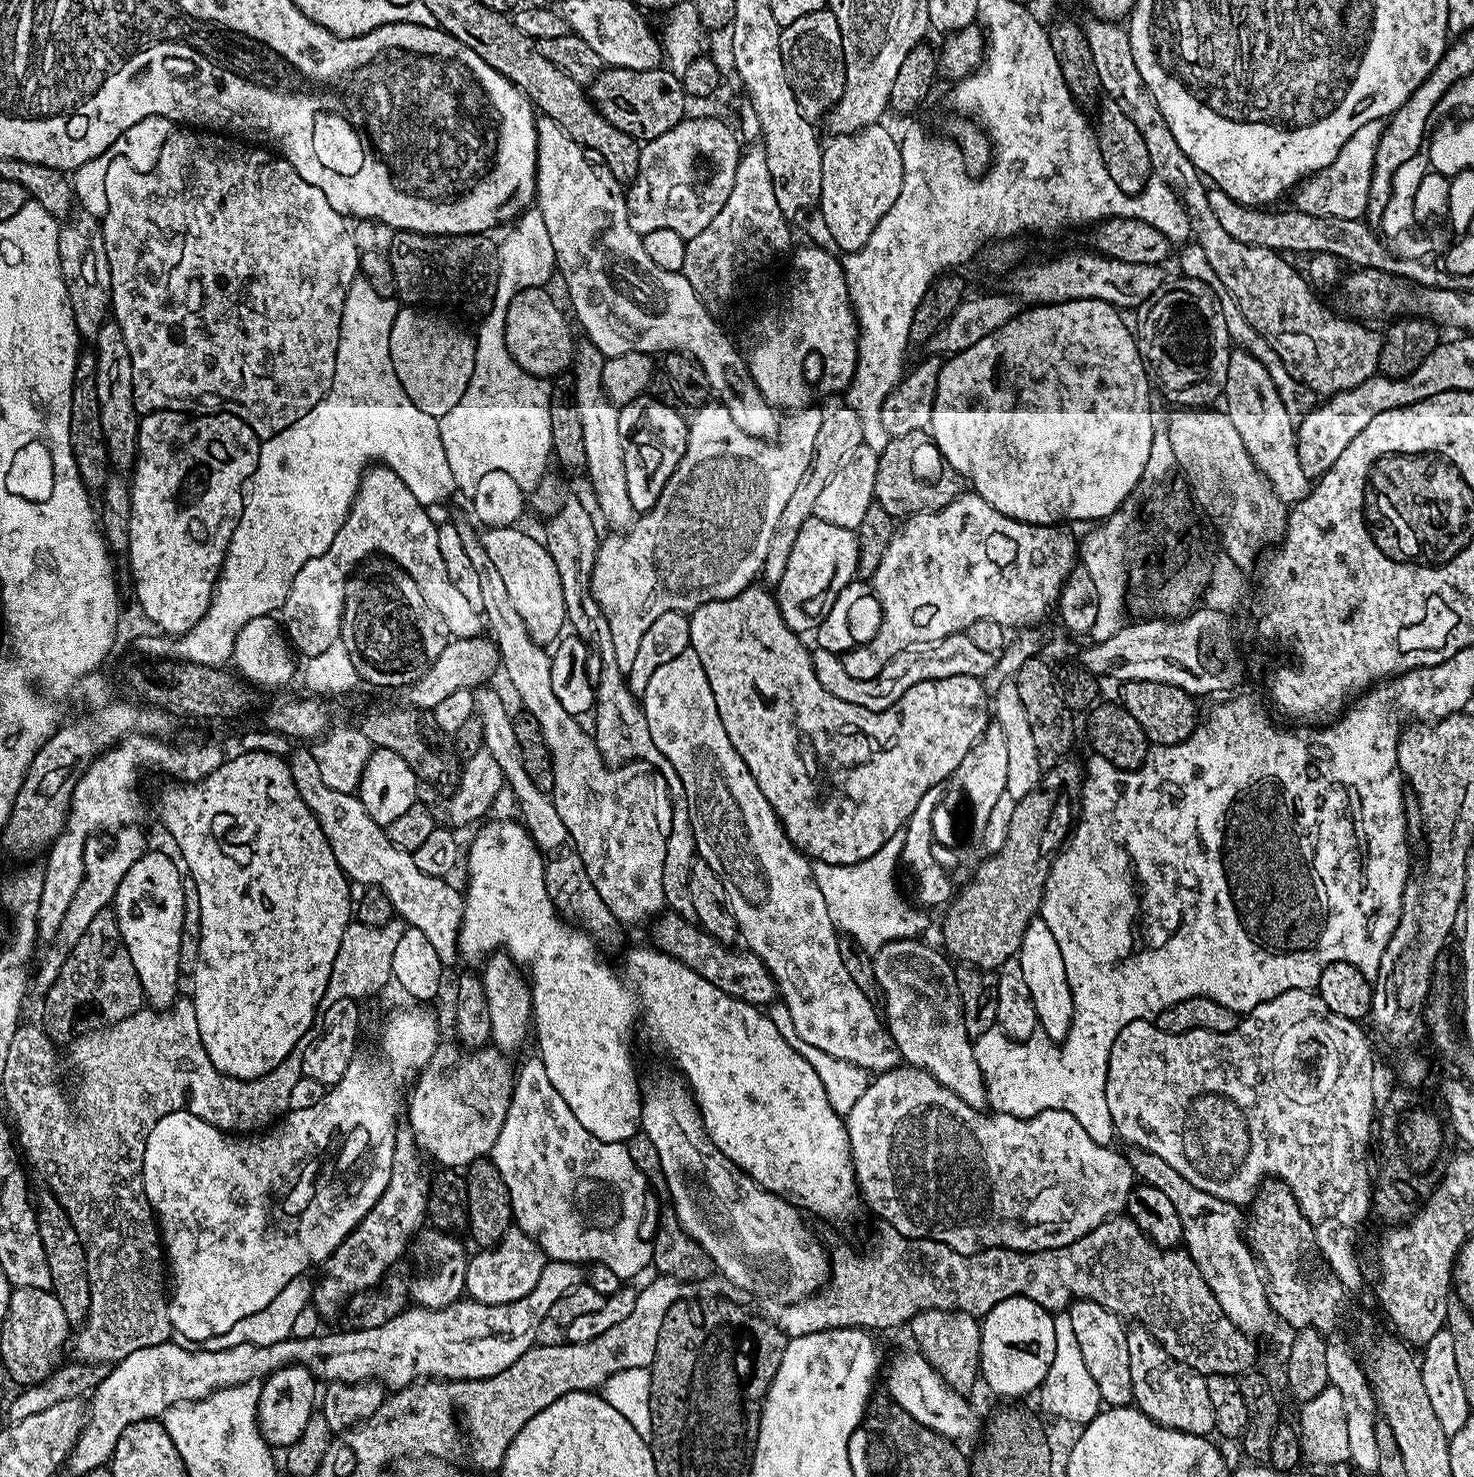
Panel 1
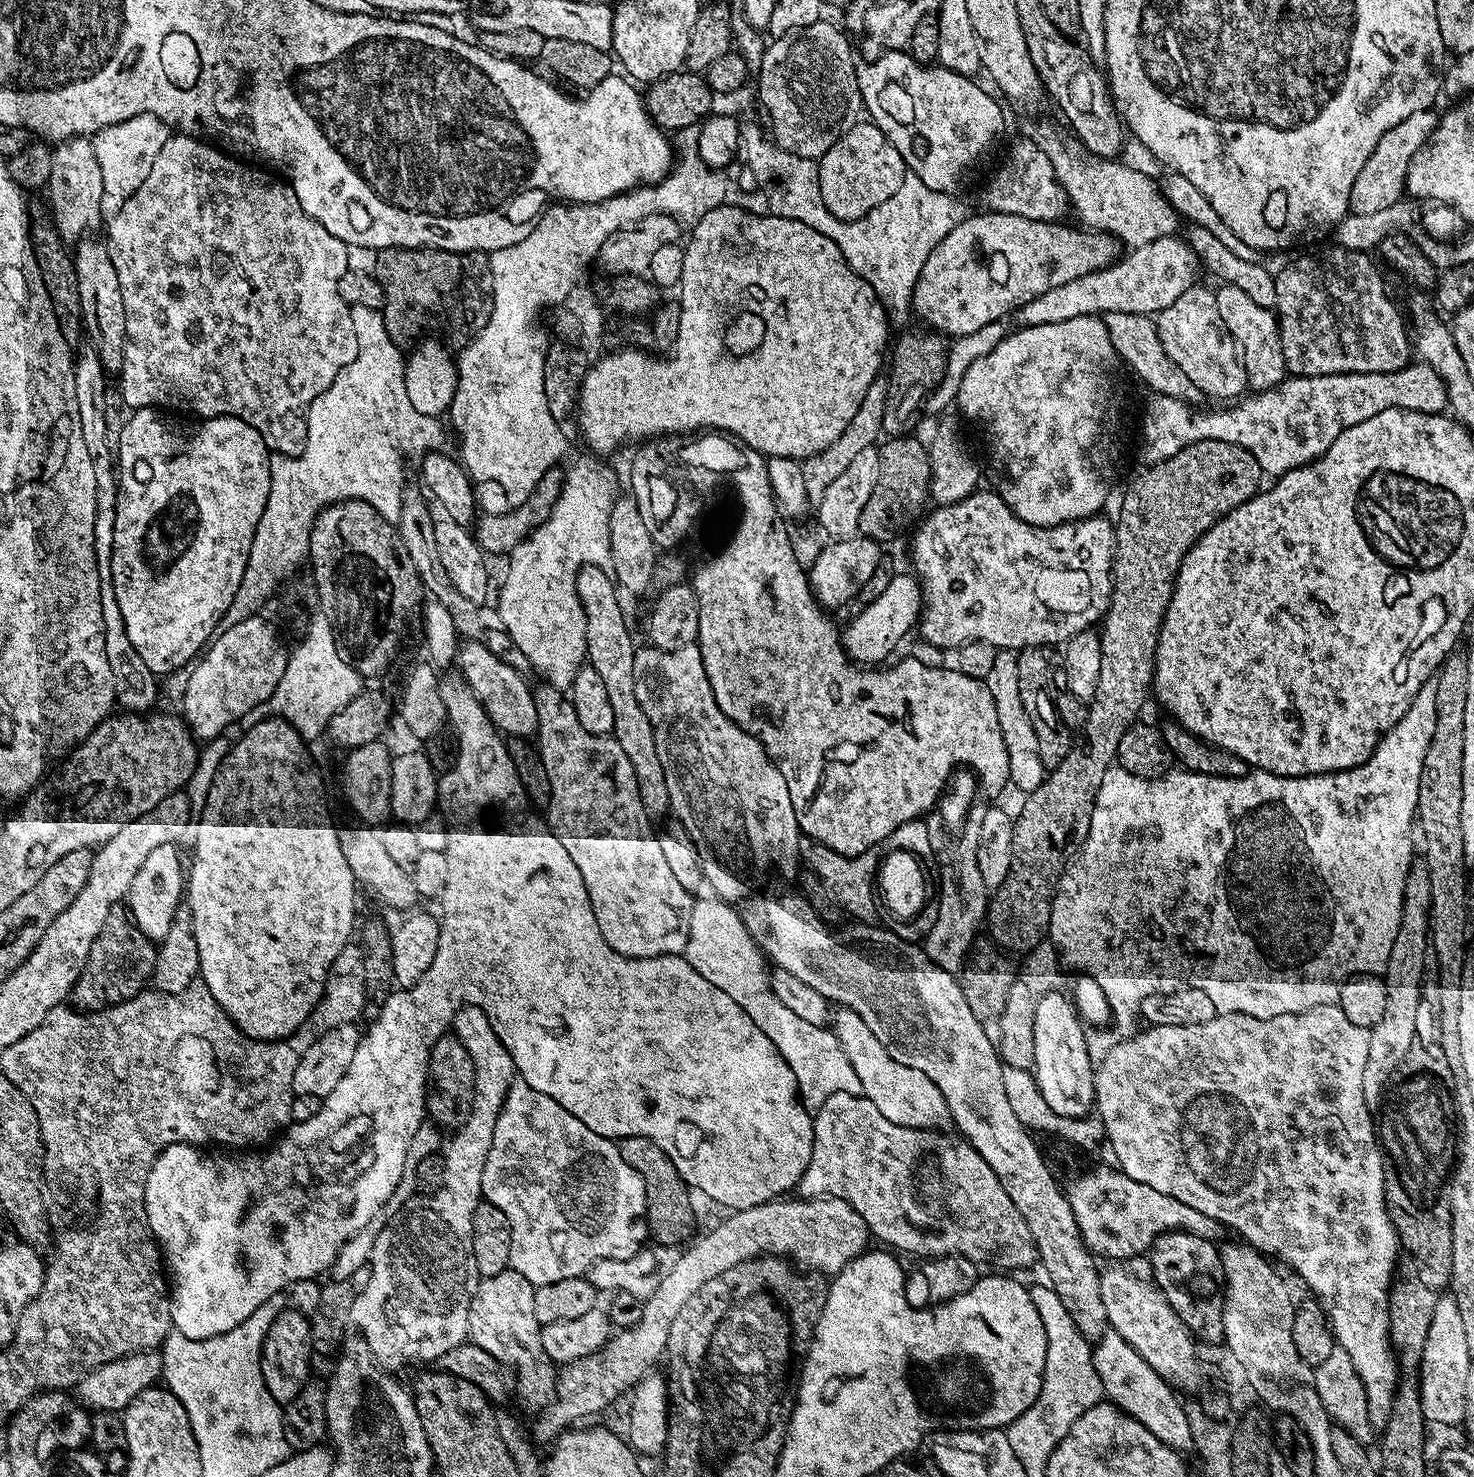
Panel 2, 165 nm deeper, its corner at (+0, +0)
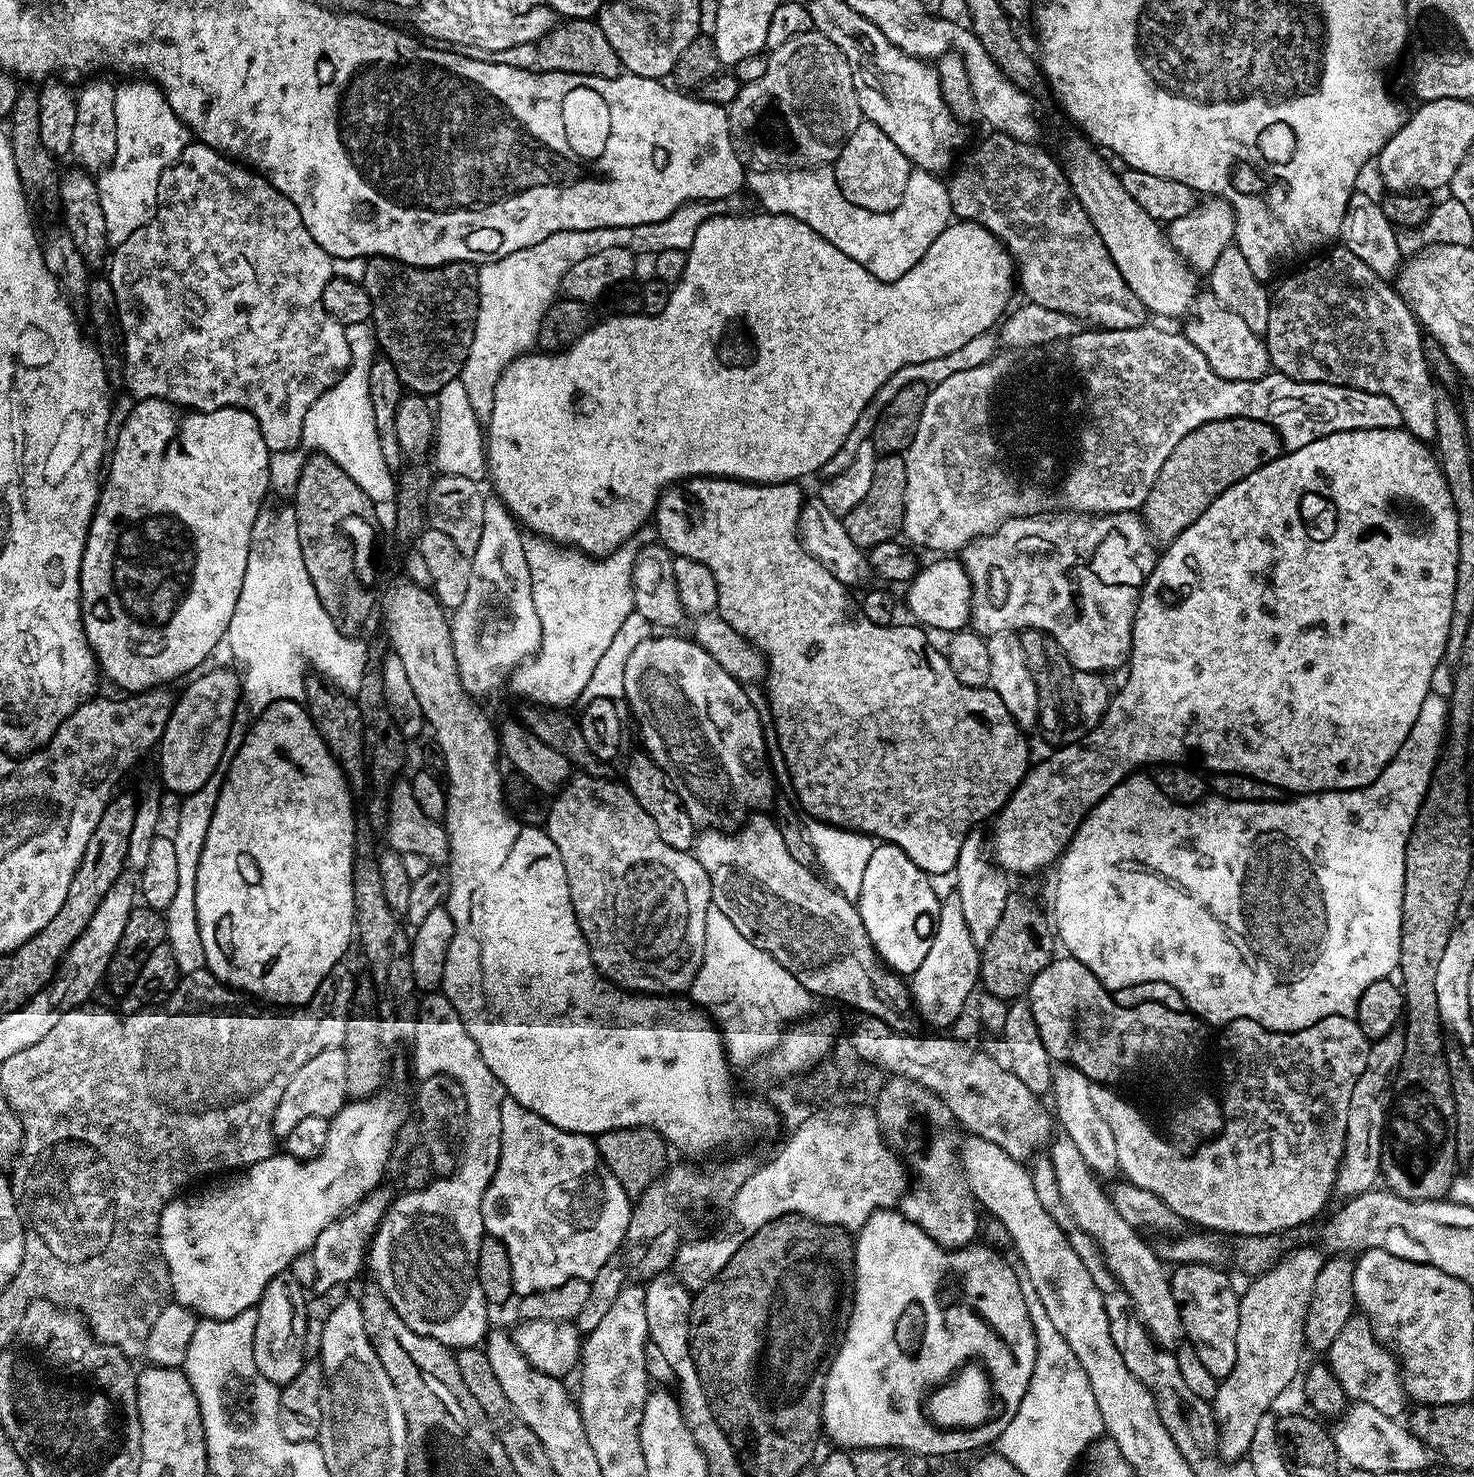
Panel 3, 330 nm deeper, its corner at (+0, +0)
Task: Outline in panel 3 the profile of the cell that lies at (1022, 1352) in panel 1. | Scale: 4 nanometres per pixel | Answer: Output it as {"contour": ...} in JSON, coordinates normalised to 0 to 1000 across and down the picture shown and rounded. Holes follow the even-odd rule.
{"contour":[[[598,819],[592,822],[586,829],[580,835],[579,842],[581,844],[581,868],[578,875],[578,889],[575,891],[575,898],[573,900],[573,908],[570,910],[570,913],[567,915],[566,922],[562,928],[560,933],[560,938],[559,939],[559,946],[558,947],[558,965],[560,972],[565,975],[565,978],[569,979],[573,982],[580,982],[581,980],[613,980],[615,983],[621,983],[628,987],[633,987],[632,986],[646,986],[648,983],[659,983],[661,980],[668,980],[678,974],[680,968],[682,968],[682,965],[685,965],[685,960],[688,960],[688,957],[691,957],[691,952],[693,949],[693,947],[697,940],[697,936],[700,932],[700,928],[703,924],[703,901],[699,895],[699,890],[696,887],[696,882],[693,876],[693,871],[692,870],[692,864],[690,859],[683,856],[677,848],[673,845],[670,845],[666,841],[660,841],[655,845],[640,845],[636,844],[636,841],[634,841],[634,838],[631,838],[623,830],[620,830],[620,827],[617,827],[609,819]],[[621,883],[621,886],[624,888],[624,894],[621,897],[616,896],[613,899],[614,907],[611,905],[611,893],[616,888],[616,885]]]}

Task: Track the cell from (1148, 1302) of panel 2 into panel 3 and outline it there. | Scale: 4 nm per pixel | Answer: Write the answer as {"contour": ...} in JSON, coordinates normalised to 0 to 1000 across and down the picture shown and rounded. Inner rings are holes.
{"contour":[[[723,768],[717,768],[713,773],[713,779],[712,785],[715,789],[715,795],[718,797],[718,806],[720,806],[720,814],[723,814],[729,827],[731,827],[731,830],[734,830],[734,833],[737,833],[737,835],[739,835],[739,838],[742,838],[742,841],[746,844],[750,857],[757,863],[760,870],[765,874],[770,890],[777,897],[785,911],[800,911],[802,907],[801,888],[796,882],[794,861],[790,854],[787,852],[784,844],[781,845],[773,838],[775,836],[772,832],[758,822],[752,808],[749,804],[746,805],[747,800],[741,791],[737,789],[737,784],[734,784],[731,776],[729,776],[728,771]]]}

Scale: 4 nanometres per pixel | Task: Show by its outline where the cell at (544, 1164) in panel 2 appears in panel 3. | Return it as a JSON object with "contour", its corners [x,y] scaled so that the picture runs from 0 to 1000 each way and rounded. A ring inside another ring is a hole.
{"contour":[[[346,741],[341,746],[341,779],[338,792],[327,811],[330,836],[340,840],[346,849],[347,874],[351,878],[381,871],[381,868],[401,868],[423,842],[429,819],[427,808],[407,783],[404,773],[396,766],[385,766],[357,752]]]}

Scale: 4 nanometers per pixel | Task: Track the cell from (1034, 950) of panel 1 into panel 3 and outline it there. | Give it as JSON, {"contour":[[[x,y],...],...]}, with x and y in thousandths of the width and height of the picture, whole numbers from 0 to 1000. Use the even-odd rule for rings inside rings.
{"contour":[[[719,722],[714,725],[712,744],[716,747],[715,749],[718,763],[723,768],[728,771],[729,776],[737,784],[737,789],[739,789],[744,797],[750,798],[759,791],[758,776],[756,774],[756,767],[753,766],[753,760],[745,754],[742,749],[742,743],[739,741],[742,732],[737,727],[727,722]]]}

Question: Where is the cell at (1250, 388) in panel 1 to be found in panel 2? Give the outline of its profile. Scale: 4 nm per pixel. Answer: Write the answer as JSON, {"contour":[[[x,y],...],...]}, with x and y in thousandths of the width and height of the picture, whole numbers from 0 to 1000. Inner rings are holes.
{"contour":[[[830,192],[824,196],[826,204],[826,213],[829,213],[829,218],[840,234],[841,244],[847,254],[847,263],[850,266],[858,265],[866,263],[872,256],[871,240],[870,240],[870,229],[868,228],[868,217],[866,216],[864,209],[853,207],[845,196],[840,196],[840,194]]]}

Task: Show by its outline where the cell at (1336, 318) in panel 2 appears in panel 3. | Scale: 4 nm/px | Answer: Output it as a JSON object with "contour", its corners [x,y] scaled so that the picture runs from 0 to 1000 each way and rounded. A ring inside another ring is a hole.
{"contour":[[[906,167],[903,169],[904,171],[899,176],[872,188],[871,190],[869,189],[865,193],[866,198],[864,195],[862,200],[862,218],[859,225],[862,248],[883,260],[910,260],[911,263],[938,267],[948,275],[955,292],[965,299],[974,299],[973,280],[976,265],[972,263],[973,255],[966,242],[967,228],[958,209],[949,197],[945,193],[944,195],[940,188],[932,186],[924,175],[919,173],[915,168]]]}

